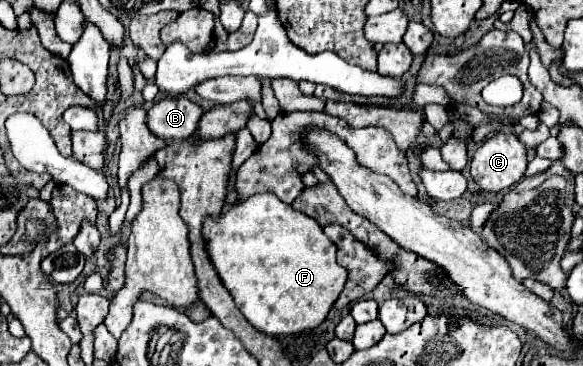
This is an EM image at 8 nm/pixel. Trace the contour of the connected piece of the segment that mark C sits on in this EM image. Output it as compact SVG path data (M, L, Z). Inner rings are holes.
M495 133L483 141L471 159L471 177L483 191L503 191L521 181L527 169L527 149L515 133Z

